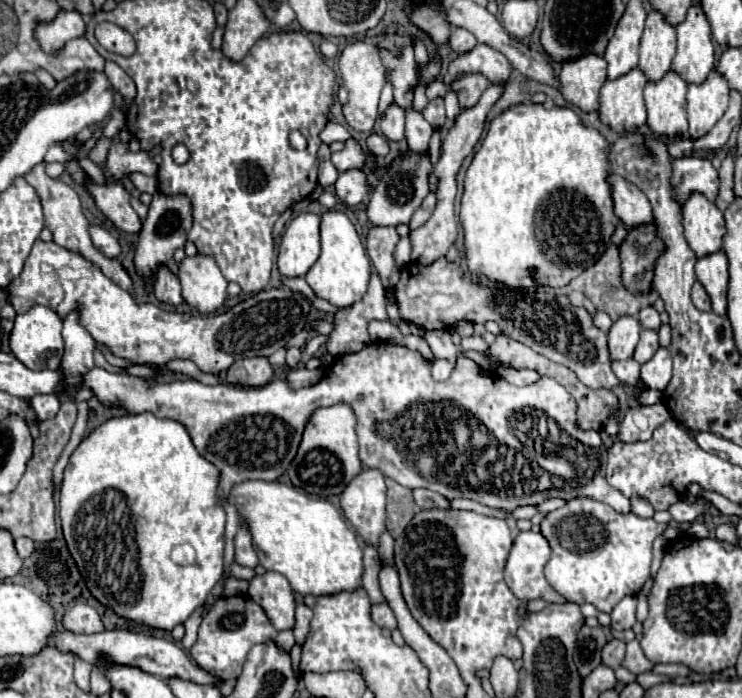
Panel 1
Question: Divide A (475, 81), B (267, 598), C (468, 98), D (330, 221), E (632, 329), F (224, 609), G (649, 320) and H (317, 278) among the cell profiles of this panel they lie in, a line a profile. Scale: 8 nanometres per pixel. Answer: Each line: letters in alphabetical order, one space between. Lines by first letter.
A C
B
D H
E
F
G

